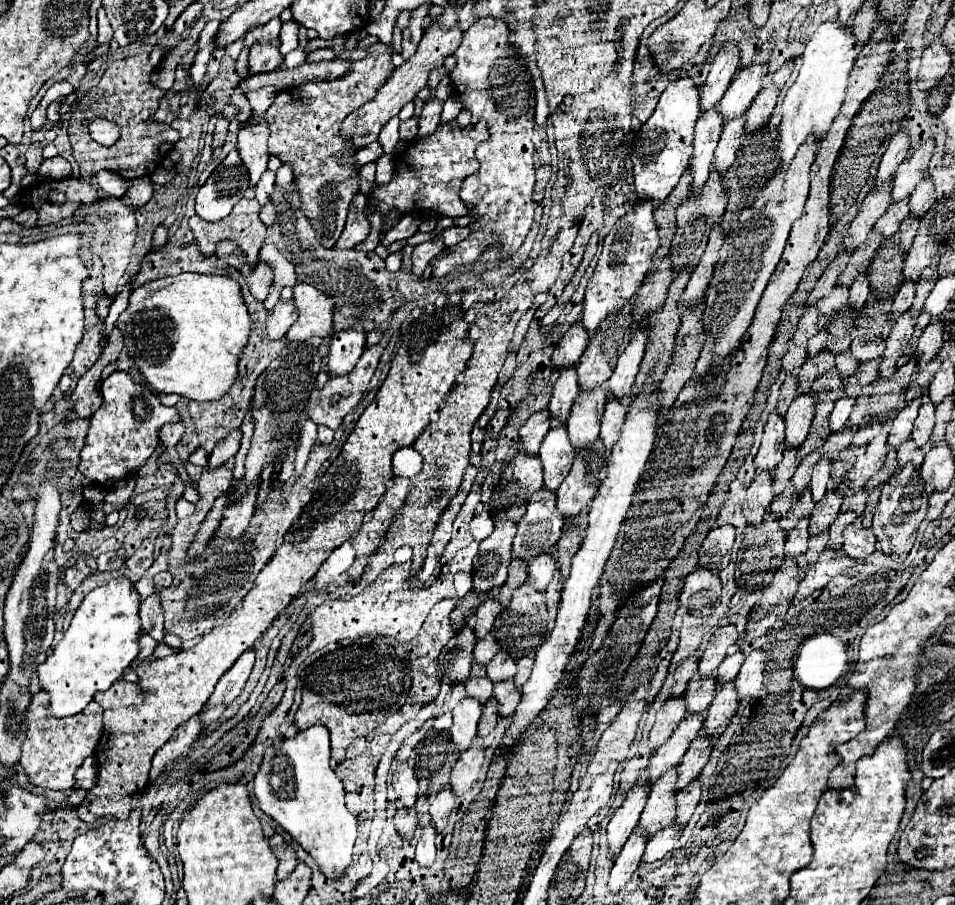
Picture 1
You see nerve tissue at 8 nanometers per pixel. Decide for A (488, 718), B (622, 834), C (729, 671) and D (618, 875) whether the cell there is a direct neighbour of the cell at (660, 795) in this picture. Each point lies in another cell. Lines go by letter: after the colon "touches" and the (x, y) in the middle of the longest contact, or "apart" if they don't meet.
A: apart
B: touches (644, 806)
C: apart
D: touches (643, 832)

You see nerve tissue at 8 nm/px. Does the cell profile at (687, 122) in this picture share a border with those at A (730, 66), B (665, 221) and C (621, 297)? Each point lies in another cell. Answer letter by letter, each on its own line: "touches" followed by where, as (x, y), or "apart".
A: touches (699, 100)
B: touches (672, 190)
C: touches (647, 200)

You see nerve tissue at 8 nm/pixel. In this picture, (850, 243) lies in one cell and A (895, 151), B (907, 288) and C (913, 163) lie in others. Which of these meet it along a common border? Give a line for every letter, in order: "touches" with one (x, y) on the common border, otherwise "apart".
A: touches (882, 184)
B: apart
C: touches (890, 191)

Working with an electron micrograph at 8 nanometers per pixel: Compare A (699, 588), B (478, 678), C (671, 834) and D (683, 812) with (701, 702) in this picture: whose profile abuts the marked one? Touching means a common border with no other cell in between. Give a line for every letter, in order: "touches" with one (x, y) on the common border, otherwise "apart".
A: apart
B: apart
C: apart
D: apart

